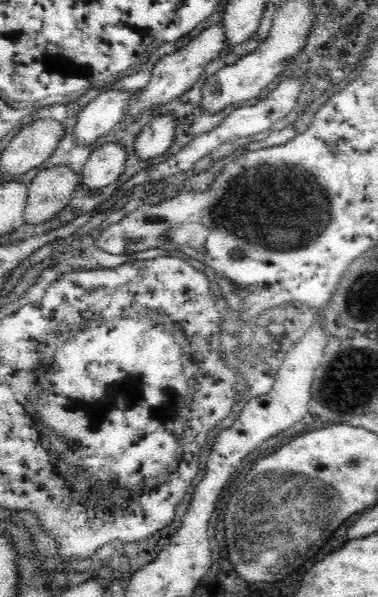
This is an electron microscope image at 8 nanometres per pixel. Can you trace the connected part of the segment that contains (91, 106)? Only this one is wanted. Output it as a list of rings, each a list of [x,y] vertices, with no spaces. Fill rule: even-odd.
[[[103,90],[86,104],[79,111],[75,122],[73,139],[77,141],[77,145],[88,147],[97,138],[105,136],[115,126],[121,124],[133,94],[125,90]]]

